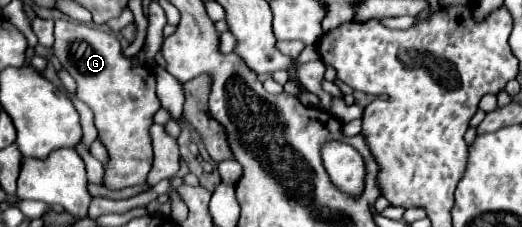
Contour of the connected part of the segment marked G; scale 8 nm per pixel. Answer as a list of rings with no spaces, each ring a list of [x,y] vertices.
[[[56,20],[54,36],[54,54],[76,80],[76,98],[94,112],[98,140],[110,154],[110,162],[104,168],[106,186],[118,190],[146,184],[146,176],[152,166],[150,126],[154,124],[152,118],[160,108],[154,92],[154,70],[146,64],[136,64],[130,56],[124,56],[118,38],[98,28]]]

